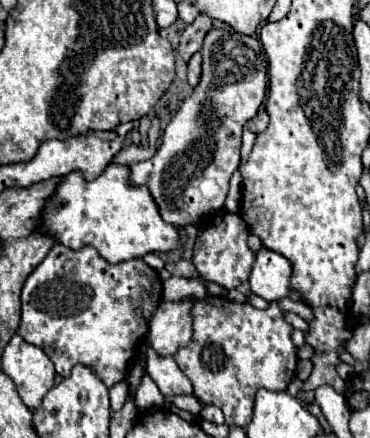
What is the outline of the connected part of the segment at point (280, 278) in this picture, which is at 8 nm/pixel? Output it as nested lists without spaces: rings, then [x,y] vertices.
[[[261,248],[257,252],[257,260],[249,276],[251,292],[265,298],[267,302],[275,302],[281,298],[295,298],[297,292],[289,288],[291,276],[293,276],[293,266],[285,256],[269,248]]]

